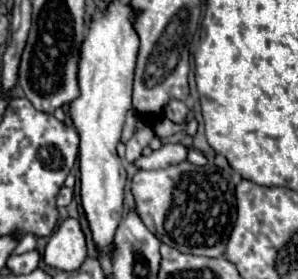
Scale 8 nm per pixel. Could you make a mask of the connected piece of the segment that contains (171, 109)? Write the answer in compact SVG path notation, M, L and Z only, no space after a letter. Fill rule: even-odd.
M171 98L163 110L163 116L173 120L173 122L183 122L185 116L187 116L187 106L181 102L181 100L175 100Z

